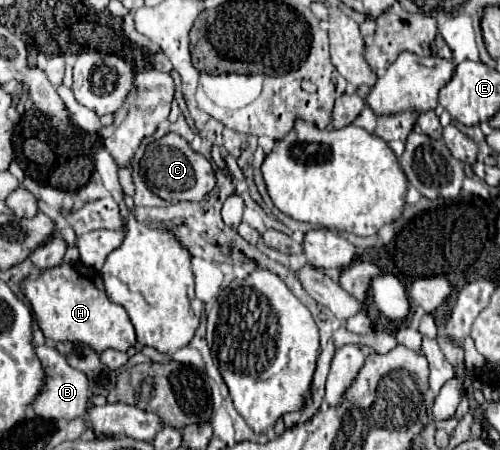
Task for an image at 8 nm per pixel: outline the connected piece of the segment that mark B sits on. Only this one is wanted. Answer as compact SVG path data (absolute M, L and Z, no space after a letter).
M50 344L36 346L36 356L42 362L42 368L44 368L44 374L46 374L46 382L44 382L44 390L38 394L38 398L34 398L30 408L40 418L46 418L46 420L60 420L60 418L74 420L80 414L84 414L86 412L86 404L88 404L88 396L90 396L86 374L82 374L80 370L74 370L66 362L66 358Z

